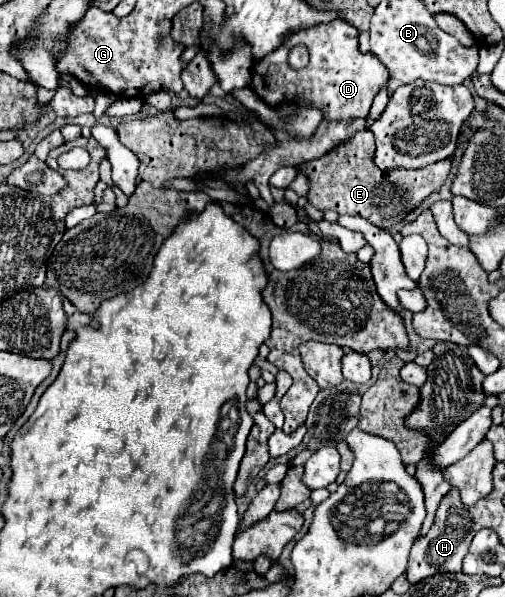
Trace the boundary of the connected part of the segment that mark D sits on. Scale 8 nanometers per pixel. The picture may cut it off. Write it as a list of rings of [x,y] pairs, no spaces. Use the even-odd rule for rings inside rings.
[[[335,19],[329,23],[317,23],[305,31],[289,33],[289,39],[285,39],[277,51],[271,51],[265,59],[257,59],[257,63],[253,63],[249,87],[269,107],[279,107],[301,99],[307,101],[309,107],[323,111],[327,121],[351,121],[369,115],[375,95],[381,87],[387,87],[389,77],[389,69],[371,51],[359,51],[357,29],[345,19]],[[299,43],[307,45],[311,59],[307,67],[295,71],[287,63],[287,53]]]

